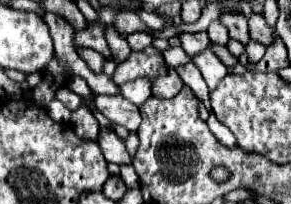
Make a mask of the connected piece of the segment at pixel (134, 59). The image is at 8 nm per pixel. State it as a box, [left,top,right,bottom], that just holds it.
[114,47,180,99]

